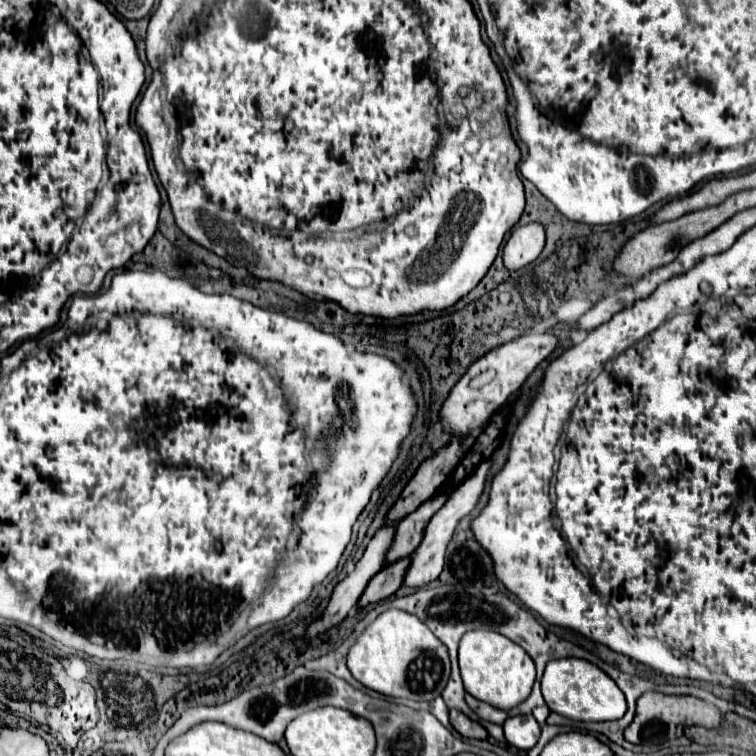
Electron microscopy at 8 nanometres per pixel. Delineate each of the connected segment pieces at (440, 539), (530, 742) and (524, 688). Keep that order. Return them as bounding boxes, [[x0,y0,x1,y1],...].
[[403,461,493,587],[503,715,539,749],[459,629,535,711]]

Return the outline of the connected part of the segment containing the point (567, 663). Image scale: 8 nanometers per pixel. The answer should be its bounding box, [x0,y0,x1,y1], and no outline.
[541,657,627,721]

